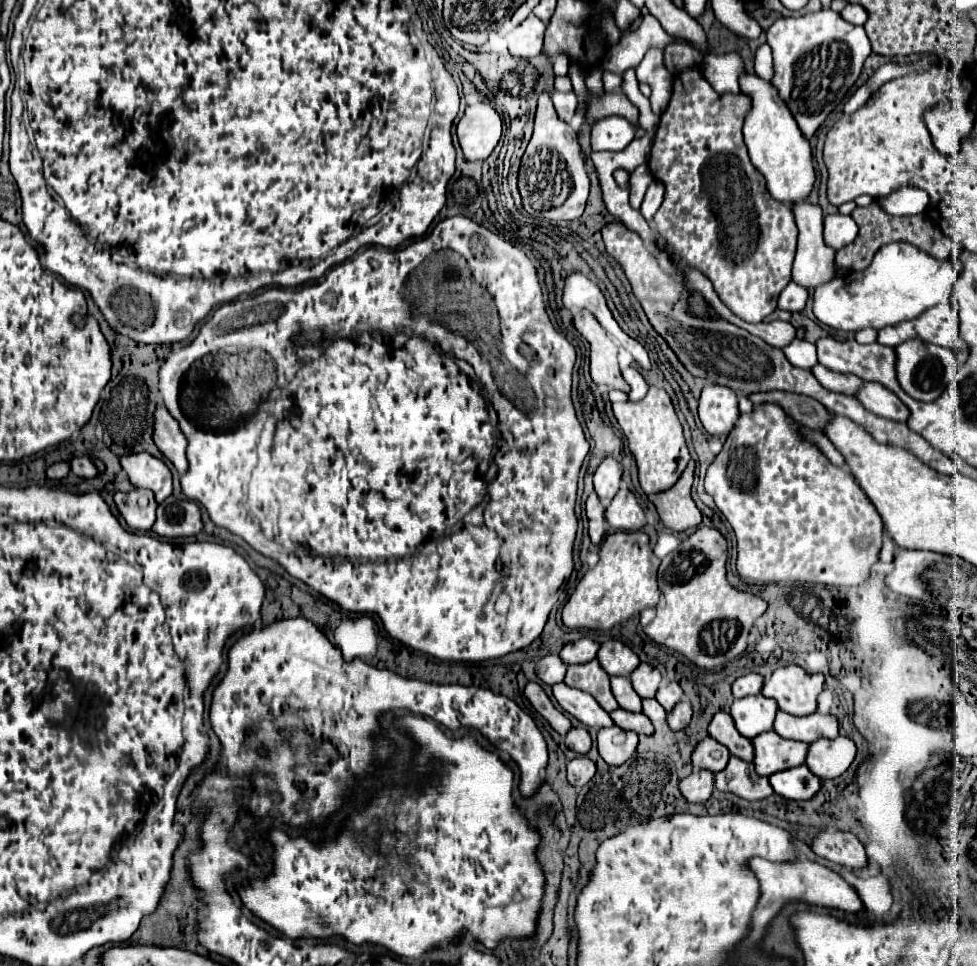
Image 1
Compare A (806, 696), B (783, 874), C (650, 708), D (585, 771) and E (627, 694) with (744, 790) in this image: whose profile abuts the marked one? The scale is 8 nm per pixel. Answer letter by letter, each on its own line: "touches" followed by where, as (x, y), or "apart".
A: apart
B: apart
C: apart
D: apart
E: apart

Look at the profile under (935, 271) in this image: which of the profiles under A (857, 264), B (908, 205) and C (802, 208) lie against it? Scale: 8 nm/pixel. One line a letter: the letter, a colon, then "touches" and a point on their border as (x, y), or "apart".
A: touches (895, 241)
B: apart
C: touches (827, 282)

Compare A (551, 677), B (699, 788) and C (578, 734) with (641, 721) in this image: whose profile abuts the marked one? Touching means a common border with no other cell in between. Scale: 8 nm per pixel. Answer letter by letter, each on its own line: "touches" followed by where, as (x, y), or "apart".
A: apart
B: apart
C: apart

